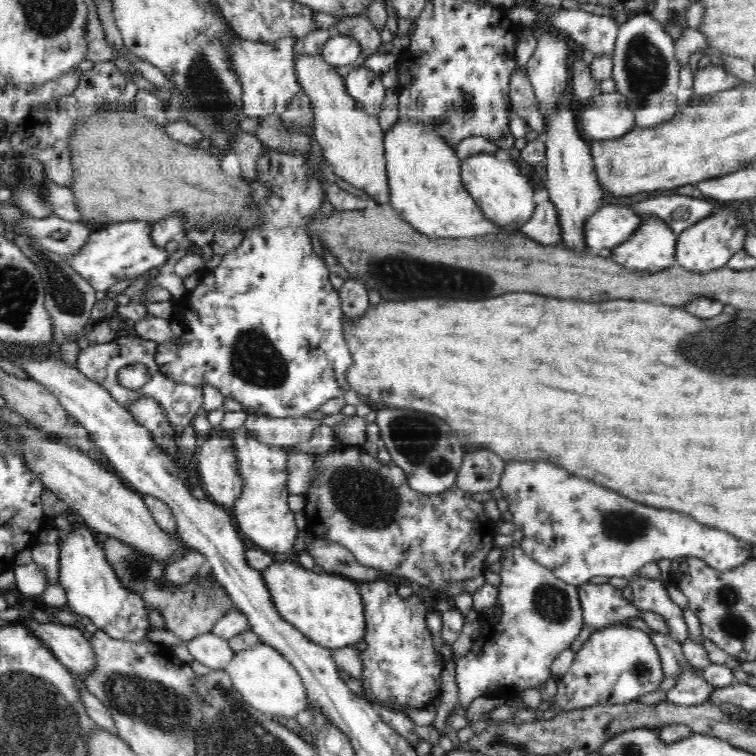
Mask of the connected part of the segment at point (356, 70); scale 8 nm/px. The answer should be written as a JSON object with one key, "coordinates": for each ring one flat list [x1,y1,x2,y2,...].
{"coordinates":[[359,66,354,67,344,81,346,92,355,100,355,106,369,115,378,115,387,89,382,84,381,74]]}

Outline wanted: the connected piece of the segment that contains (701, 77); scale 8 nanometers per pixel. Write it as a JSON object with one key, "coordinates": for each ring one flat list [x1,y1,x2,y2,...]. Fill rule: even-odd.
{"coordinates":[[707,61,701,64,693,79,693,90,700,95,711,95,737,85,738,77,736,75]]}

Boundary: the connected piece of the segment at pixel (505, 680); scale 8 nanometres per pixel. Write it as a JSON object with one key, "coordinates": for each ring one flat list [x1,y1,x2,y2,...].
{"coordinates":[[522,547,508,548,501,556,499,572,498,606,502,611,500,618,494,620,493,608,479,612,481,629,477,640,472,643,468,653,456,660,455,678,457,681,459,704,463,708,478,696,491,695,505,699,516,698,528,689,538,689,551,676,550,665,560,652,569,648,578,638,583,624,583,611,576,585,568,584,556,577,554,571,530,558]]}

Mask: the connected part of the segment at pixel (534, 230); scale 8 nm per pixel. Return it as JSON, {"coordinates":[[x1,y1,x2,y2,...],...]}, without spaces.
{"coordinates":[[550,199,537,204,531,219,522,226,520,232,532,241,546,246,560,243,562,229,560,229,556,205]]}

